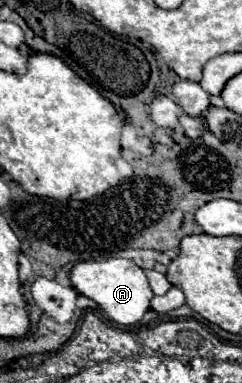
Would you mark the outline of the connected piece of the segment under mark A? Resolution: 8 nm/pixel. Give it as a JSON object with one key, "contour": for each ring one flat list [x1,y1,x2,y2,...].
{"contour":[[104,259,104,261,82,261,70,271,72,287,96,301,104,313,120,323,120,325,132,325,142,319,142,315,150,309,150,301,154,297,152,287,144,275,144,271,130,259]]}

